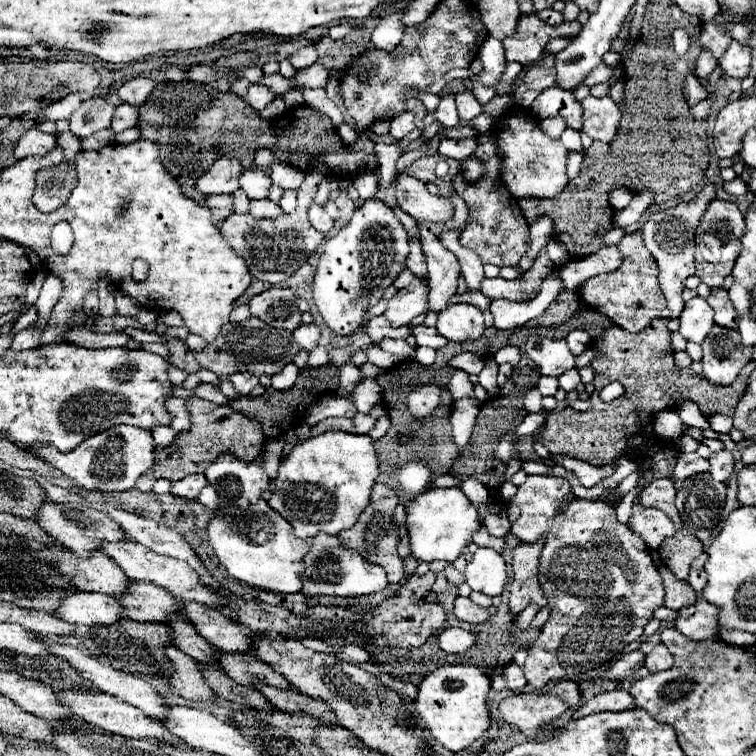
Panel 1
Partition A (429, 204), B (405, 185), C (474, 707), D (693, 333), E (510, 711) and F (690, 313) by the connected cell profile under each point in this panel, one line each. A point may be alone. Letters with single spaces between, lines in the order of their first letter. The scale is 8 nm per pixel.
A B
C
D F
E

